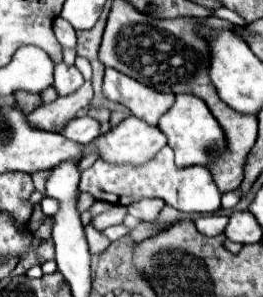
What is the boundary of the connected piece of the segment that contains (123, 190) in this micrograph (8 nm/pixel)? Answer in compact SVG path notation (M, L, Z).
M163 147L153 157L153 161L149 161L141 167L109 165L107 161L97 159L81 175L81 191L91 193L99 201L107 201L107 203L115 203L115 205L129 205L141 197L159 197L167 205L171 205L183 213L215 213L221 207L221 191L217 189L211 171L205 167L177 169L173 163L171 147Z

